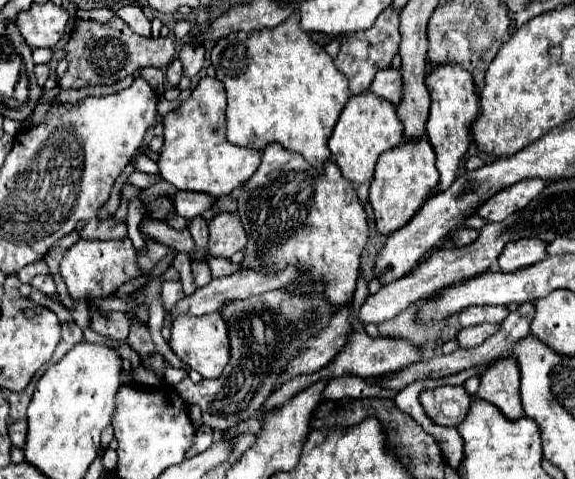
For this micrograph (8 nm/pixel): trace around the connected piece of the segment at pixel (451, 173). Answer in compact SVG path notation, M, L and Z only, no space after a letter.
M439 66L428 76L431 77L431 109L426 123L426 133L431 146L435 148L437 170L441 172L439 186L433 190L435 194L447 190L447 186L451 186L453 180L457 178L459 164L471 142L471 124L479 112L479 98L471 74L461 66L447 66L447 68Z

